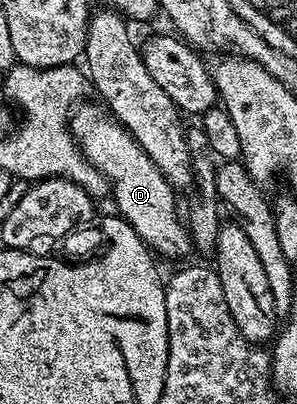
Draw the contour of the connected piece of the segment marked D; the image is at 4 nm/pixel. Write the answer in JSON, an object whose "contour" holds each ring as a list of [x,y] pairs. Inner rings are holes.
{"contour":[[[80,103],[75,106],[74,112],[70,117],[70,128],[76,143],[80,147],[84,158],[91,163],[95,169],[102,171],[102,175],[108,178],[112,183],[112,197],[116,201],[115,212],[128,222],[130,227],[134,227],[134,231],[149,246],[153,254],[161,253],[164,257],[184,257],[189,252],[193,252],[191,232],[182,220],[182,213],[176,210],[177,190],[172,188],[171,183],[164,178],[162,171],[158,171],[158,167],[150,159],[150,155],[146,155],[146,151],[142,151],[142,147],[134,138],[129,135],[127,129],[116,120],[115,117],[109,115],[99,104],[84,105]]]}

